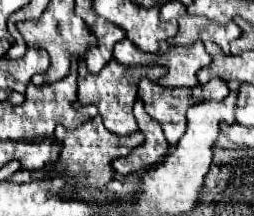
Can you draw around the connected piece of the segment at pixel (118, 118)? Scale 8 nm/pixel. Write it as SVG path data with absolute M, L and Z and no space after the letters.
M85 61L79 63L79 89L77 101L73 105L95 105L99 115L103 117L103 125L115 135L133 135L137 131L137 121L133 117L133 103L137 99L137 83L147 77L157 81L165 75L165 67L121 67L117 61L111 61L103 67L99 75L91 75L87 71Z

